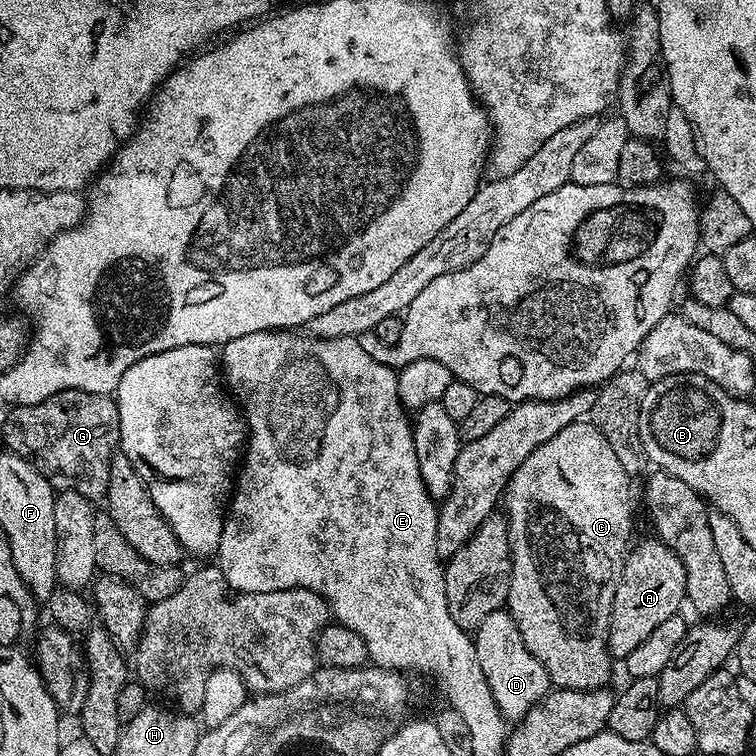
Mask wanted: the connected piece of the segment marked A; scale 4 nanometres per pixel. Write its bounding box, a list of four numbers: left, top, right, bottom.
[608,539,686,658]

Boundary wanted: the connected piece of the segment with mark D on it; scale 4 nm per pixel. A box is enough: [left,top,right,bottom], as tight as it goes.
[474,610,550,722]

